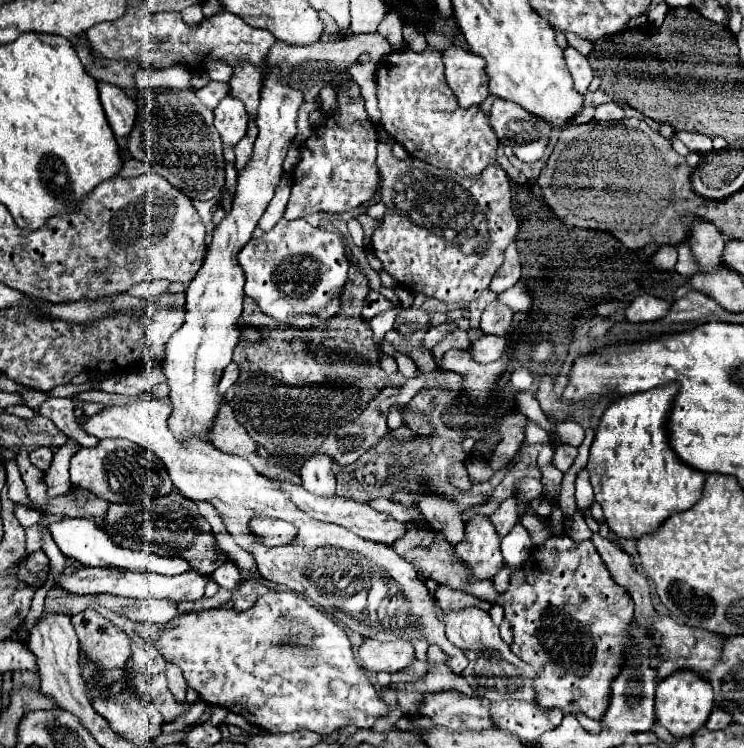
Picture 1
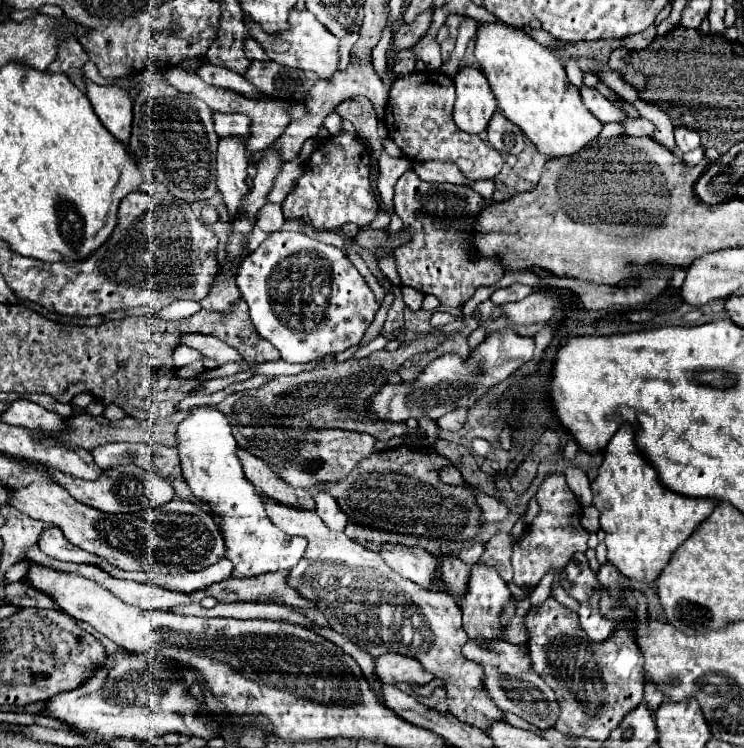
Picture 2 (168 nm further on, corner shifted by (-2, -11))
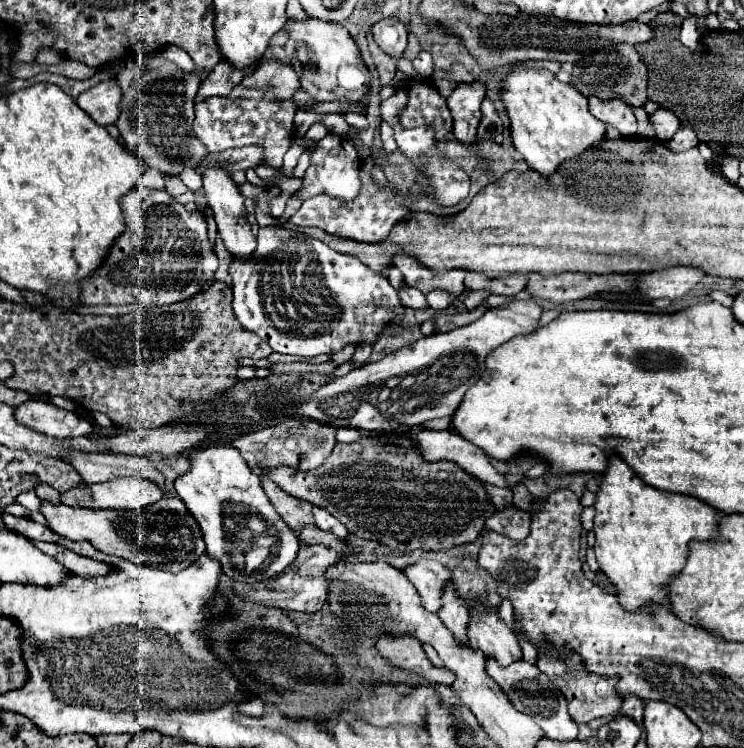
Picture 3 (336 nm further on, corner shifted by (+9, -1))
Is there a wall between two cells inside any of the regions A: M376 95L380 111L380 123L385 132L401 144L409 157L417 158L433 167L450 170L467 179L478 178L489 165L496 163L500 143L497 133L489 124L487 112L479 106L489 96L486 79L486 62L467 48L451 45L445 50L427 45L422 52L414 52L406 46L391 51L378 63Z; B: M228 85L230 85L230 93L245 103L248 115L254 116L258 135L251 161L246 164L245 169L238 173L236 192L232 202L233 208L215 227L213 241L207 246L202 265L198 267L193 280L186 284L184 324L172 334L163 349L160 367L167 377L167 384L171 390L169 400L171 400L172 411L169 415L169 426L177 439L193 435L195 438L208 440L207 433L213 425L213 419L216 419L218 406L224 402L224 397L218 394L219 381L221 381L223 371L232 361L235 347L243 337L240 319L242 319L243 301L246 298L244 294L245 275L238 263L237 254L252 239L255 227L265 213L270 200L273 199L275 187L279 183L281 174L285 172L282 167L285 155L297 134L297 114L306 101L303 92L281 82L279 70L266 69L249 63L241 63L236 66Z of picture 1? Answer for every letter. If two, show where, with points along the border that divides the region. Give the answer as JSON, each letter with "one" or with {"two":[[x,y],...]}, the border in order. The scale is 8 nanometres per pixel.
{"A":{"two":[[442,51],[443,75],[457,102],[463,107],[478,105]]},"B":{"two":[[266,69],[263,72],[260,85],[259,105],[255,117]]}}

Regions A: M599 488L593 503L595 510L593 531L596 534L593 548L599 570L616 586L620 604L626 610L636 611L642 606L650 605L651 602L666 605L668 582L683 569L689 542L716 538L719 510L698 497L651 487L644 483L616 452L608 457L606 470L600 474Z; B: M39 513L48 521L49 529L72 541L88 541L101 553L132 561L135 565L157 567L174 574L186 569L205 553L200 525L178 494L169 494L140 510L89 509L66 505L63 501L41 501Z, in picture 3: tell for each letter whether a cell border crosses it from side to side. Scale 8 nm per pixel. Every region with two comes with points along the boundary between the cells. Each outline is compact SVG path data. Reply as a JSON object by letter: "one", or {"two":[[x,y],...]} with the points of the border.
{"A":"one","B":"one"}

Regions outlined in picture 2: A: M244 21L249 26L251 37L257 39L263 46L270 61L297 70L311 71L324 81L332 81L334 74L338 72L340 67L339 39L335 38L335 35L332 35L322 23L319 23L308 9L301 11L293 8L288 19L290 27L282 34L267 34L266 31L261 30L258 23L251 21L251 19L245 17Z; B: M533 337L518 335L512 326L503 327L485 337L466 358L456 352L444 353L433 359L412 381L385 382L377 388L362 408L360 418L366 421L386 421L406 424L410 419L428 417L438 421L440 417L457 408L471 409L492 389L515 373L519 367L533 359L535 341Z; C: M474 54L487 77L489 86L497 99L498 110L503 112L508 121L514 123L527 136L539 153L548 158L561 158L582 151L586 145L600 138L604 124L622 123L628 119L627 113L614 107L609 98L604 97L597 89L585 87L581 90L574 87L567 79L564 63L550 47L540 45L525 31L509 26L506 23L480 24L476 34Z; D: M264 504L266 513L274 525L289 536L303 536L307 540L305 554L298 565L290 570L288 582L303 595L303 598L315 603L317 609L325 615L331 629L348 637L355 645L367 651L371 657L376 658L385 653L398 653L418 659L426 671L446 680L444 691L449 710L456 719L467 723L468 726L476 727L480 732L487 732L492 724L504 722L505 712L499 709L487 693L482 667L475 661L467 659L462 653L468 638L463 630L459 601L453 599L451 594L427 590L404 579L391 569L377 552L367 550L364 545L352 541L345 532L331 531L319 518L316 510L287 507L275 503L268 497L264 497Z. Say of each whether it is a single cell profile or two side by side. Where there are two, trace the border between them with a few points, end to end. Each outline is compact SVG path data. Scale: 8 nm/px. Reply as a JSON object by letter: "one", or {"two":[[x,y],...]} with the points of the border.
{"A":"one","B":"one","C":{"two":[[580,90],[582,103],[603,124]]},"D":"one"}

